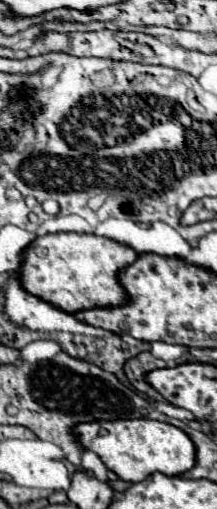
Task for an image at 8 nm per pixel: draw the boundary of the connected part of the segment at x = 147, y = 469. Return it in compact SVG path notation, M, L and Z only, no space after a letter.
M133 418L133 420L93 420L93 422L77 422L71 426L77 442L95 452L107 470L115 472L125 482L141 482L153 472L161 472L165 476L179 476L193 468L195 464L195 446L191 438L159 420L151 418Z

